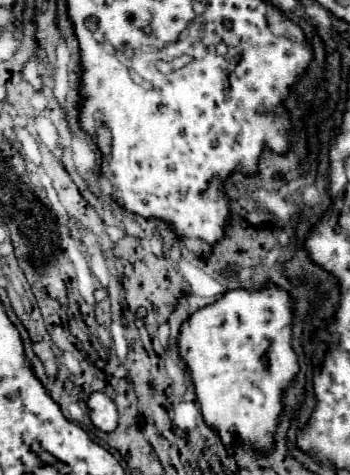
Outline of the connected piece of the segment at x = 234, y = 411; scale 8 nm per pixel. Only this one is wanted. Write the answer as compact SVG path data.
M274 283L260 289L226 291L214 303L194 311L182 325L178 335L178 351L184 359L194 383L204 421L214 429L222 445L234 453L238 445L250 445L258 457L268 457L274 449L274 433L284 409L284 391L294 383L300 371L298 355L292 349L294 299L288 291Z

